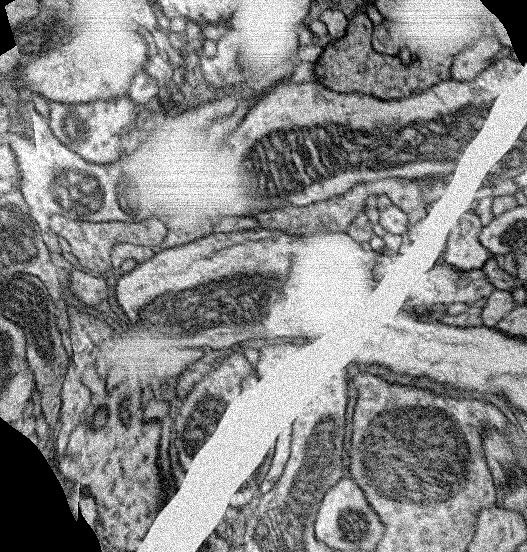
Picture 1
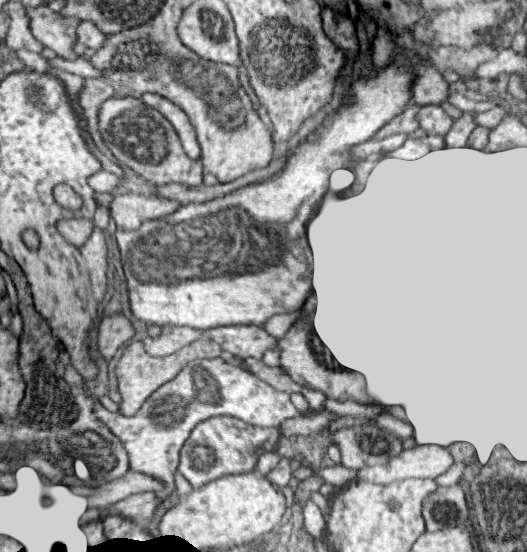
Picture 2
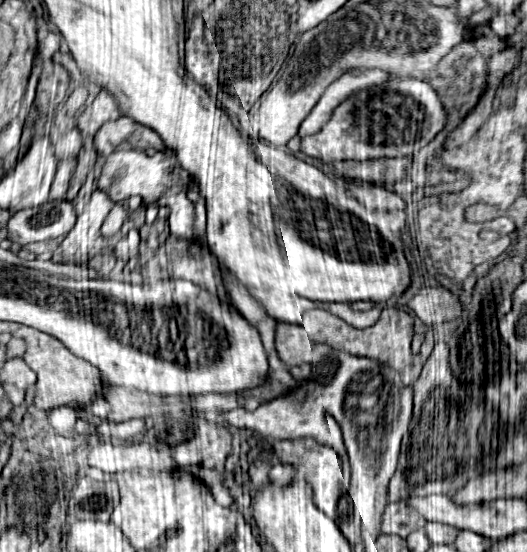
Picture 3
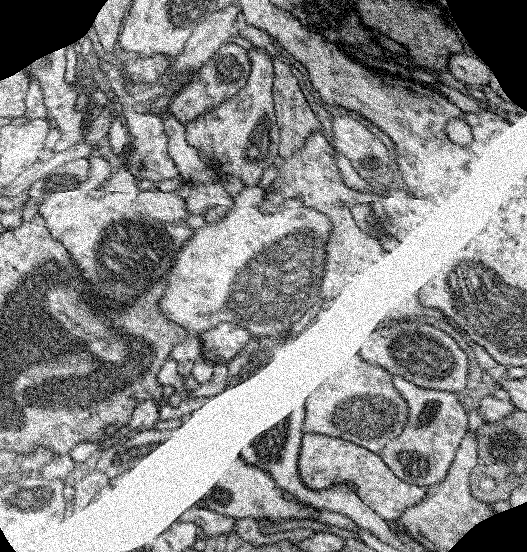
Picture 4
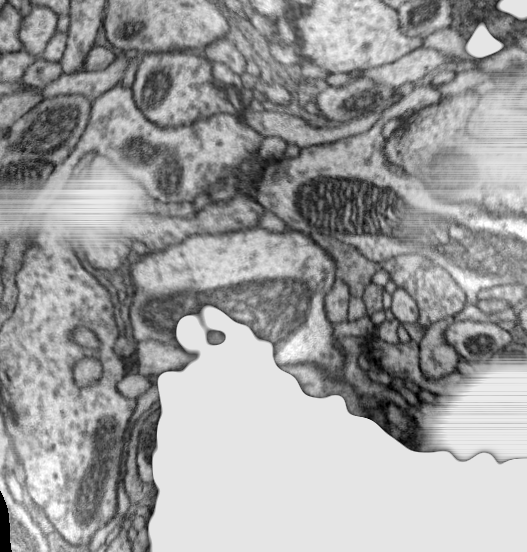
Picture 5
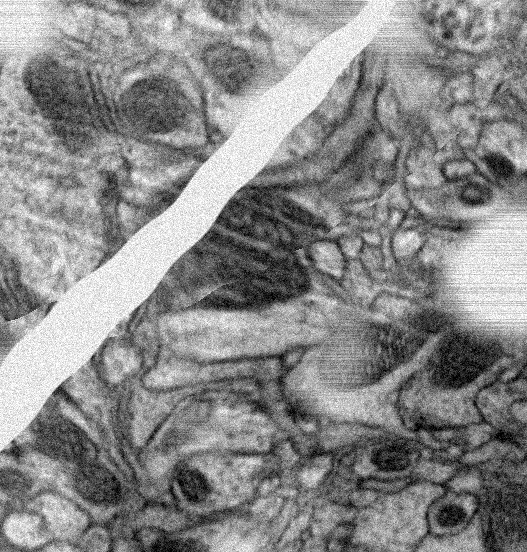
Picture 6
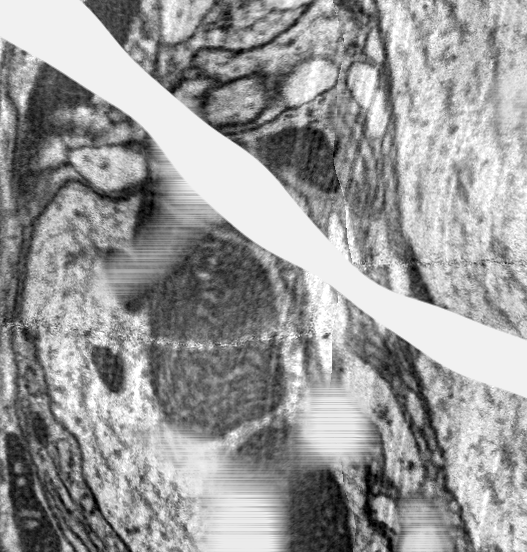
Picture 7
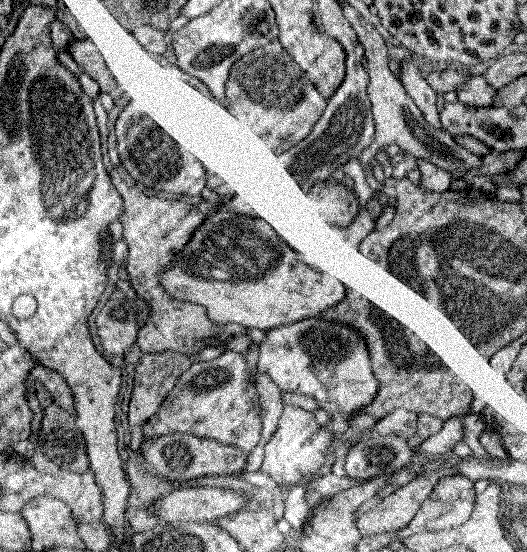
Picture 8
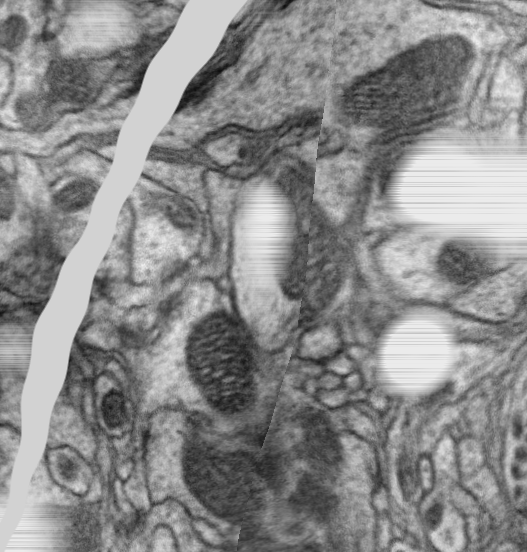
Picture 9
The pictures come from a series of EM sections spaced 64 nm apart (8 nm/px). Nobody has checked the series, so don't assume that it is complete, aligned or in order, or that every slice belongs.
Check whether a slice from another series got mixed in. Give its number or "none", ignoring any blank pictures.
7

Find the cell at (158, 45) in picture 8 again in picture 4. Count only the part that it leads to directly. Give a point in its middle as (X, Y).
(489, 409)

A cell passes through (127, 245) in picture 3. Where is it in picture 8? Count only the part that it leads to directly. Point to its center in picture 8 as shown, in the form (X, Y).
(432, 179)

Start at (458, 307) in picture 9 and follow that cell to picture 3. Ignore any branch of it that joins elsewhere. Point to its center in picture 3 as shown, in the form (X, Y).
(247, 34)

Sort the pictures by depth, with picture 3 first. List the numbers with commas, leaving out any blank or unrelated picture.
3, 1, 2, 5, 6, 9, 4, 8

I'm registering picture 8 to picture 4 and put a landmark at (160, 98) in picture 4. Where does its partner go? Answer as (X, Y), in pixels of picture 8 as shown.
(252, 490)

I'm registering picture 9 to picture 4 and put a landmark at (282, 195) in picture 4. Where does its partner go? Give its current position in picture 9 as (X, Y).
(227, 230)

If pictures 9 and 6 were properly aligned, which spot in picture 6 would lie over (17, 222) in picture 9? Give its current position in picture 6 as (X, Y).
(214, 537)

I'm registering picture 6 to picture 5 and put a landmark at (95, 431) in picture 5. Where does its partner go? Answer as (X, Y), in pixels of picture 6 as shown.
(63, 133)

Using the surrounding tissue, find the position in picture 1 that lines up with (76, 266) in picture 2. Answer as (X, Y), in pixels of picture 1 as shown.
(103, 351)

